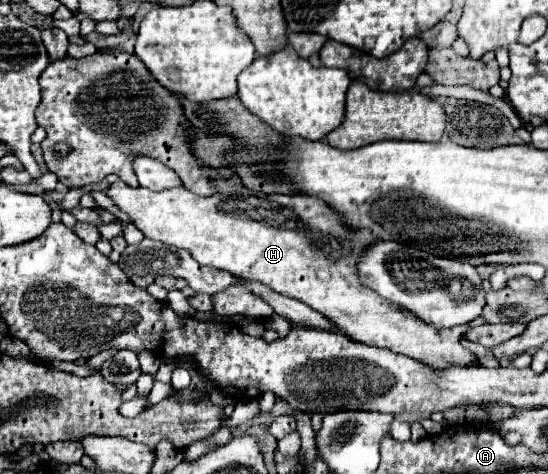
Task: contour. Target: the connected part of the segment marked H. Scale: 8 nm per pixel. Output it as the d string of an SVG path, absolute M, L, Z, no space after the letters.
M116 180L112 186L104 190L104 194L124 212L130 216L130 220L136 224L136 228L152 240L158 240L162 244L170 244L176 248L188 248L188 252L204 266L212 266L218 270L226 270L236 278L244 280L256 280L272 290L300 300L312 310L328 316L328 320L336 322L338 328L342 328L352 340L364 342L368 346L388 348L396 354L412 356L414 360L426 362L432 368L448 368L448 366L470 366L470 362L476 358L470 350L460 346L459 339L468 329L487 324L482 317L464 325L454 326L448 330L432 328L430 324L424 324L412 312L388 302L386 298L378 296L374 290L362 286L356 280L356 256L372 244L376 238L372 232L352 232L350 228L344 228L340 224L340 216L336 216L324 202L312 200L308 196L284 196L284 194L264 194L256 190L244 188L242 194L212 194L212 196L198 196L184 186L170 188L170 190L148 190L148 188L132 188L124 184L122 180Z

